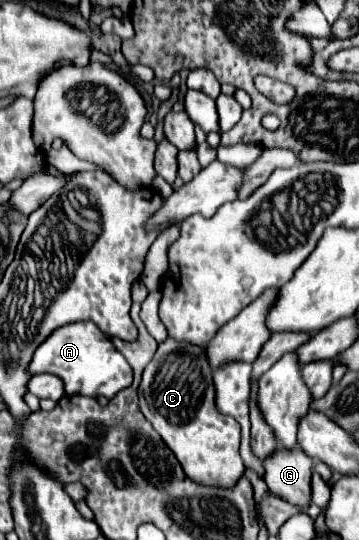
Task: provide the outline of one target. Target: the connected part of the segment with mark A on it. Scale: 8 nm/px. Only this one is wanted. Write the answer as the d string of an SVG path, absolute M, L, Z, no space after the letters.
M74 322L54 330L34 352L32 374L50 372L62 378L66 394L82 394L82 396L106 396L112 398L120 390L132 384L132 368L126 358L112 346L108 336L100 332L100 328L92 322Z

